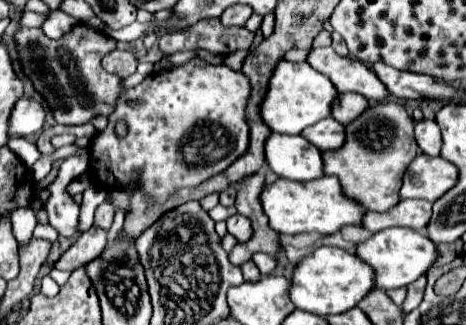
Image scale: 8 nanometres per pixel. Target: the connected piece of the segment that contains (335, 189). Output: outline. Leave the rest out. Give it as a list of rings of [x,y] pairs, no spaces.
[[[318,177],[318,181],[290,181],[290,179],[276,179],[270,185],[264,185],[260,193],[264,215],[268,217],[270,229],[276,233],[304,233],[304,231],[318,231],[322,235],[336,233],[344,225],[358,225],[364,209],[354,203],[352,199],[342,195],[342,187],[338,177]]]

